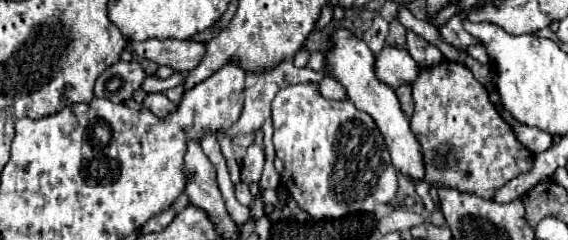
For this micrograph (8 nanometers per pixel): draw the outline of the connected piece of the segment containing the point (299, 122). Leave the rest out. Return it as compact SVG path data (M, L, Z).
M315 83L289 85L281 89L271 103L273 119L273 143L275 153L285 163L281 185L289 189L291 197L315 219L339 219L357 211L373 211L379 203L389 203L397 193L397 173L391 165L387 145L375 125L375 121L359 111L349 99L329 101L319 95Z

